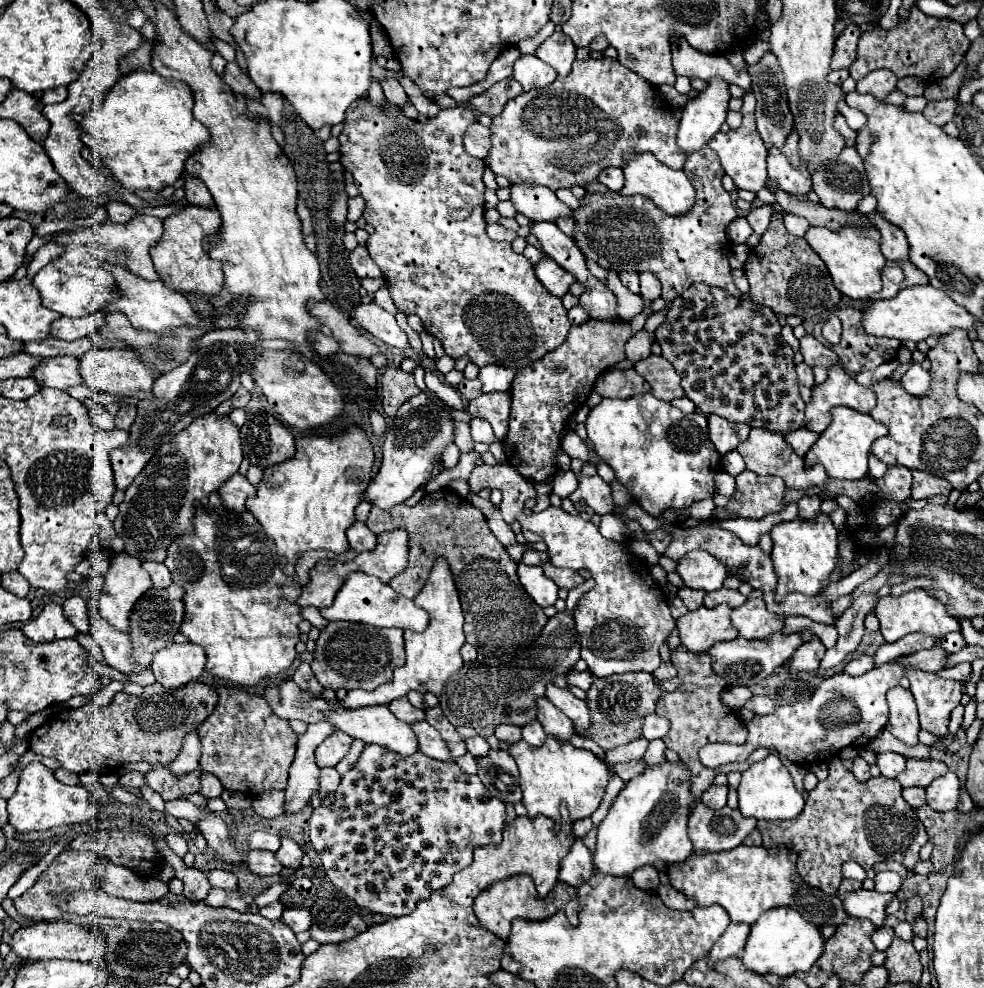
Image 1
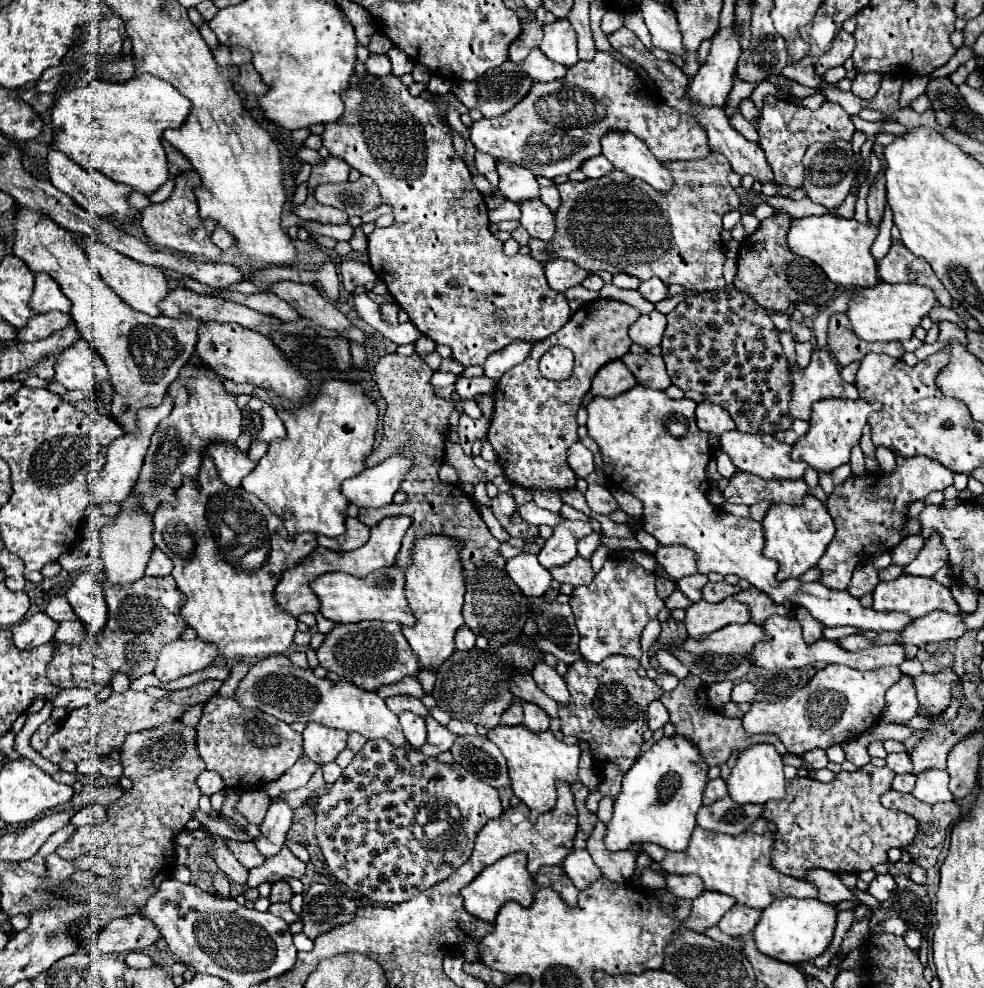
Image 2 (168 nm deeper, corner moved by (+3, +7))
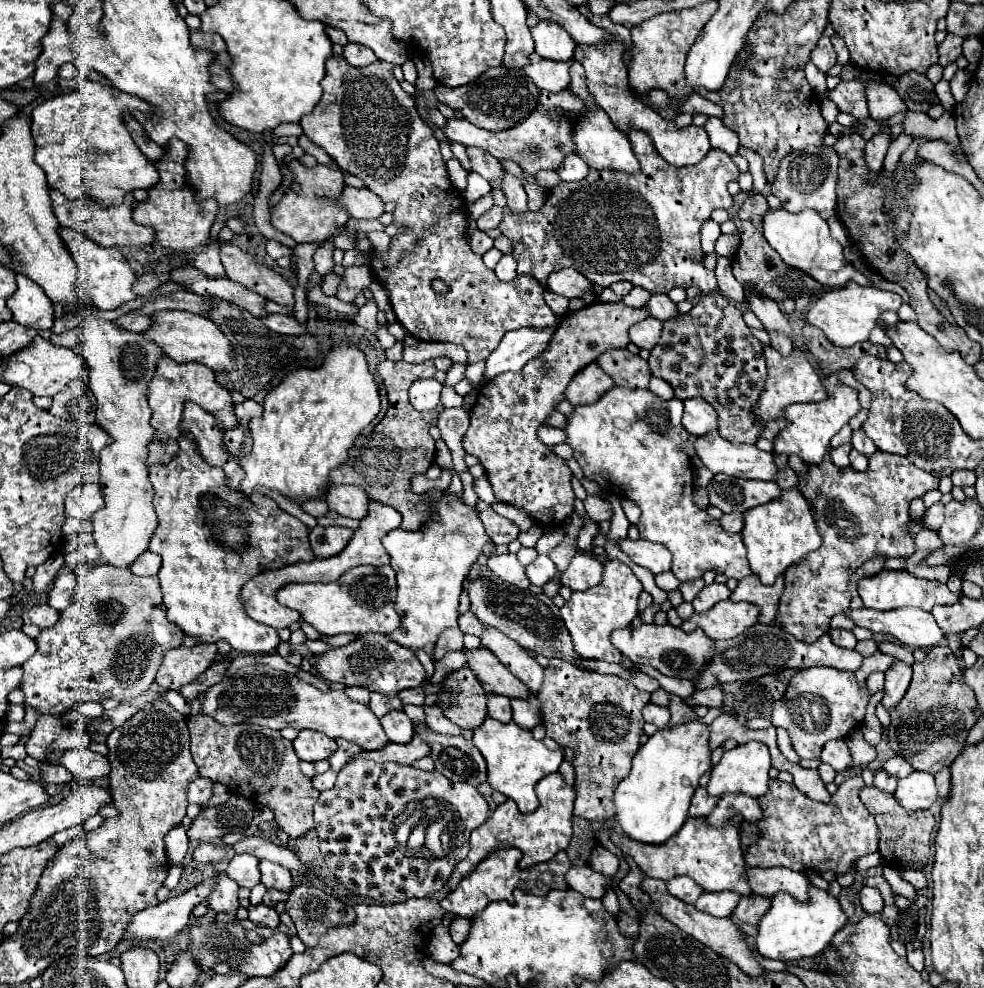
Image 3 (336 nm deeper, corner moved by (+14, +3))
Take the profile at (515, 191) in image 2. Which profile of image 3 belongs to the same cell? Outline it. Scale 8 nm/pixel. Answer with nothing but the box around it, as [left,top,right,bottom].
[466,147,504,181]

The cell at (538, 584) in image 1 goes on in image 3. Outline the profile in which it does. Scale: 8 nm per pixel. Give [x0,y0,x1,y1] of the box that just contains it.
[488,553,530,589]

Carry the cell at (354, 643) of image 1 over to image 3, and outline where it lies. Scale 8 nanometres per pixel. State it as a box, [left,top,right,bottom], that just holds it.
[316,633,426,697]

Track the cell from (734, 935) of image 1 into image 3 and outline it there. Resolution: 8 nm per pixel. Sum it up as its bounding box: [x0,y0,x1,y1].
[732,895,772,925]

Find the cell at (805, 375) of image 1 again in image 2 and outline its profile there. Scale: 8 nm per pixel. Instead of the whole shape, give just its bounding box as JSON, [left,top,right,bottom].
[797,343,811,367]

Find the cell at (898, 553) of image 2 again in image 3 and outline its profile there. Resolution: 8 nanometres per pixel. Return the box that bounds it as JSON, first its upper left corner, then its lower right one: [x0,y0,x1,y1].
[916,529,942,551]

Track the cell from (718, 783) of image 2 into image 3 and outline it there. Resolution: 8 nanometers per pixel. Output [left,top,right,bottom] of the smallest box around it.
[690,787,718,817]

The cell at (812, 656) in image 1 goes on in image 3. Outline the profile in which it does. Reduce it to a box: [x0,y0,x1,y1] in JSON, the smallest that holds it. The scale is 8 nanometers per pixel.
[774,451,938,643]

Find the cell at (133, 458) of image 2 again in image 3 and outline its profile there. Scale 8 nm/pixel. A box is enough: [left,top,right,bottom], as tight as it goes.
[64,483,104,521]

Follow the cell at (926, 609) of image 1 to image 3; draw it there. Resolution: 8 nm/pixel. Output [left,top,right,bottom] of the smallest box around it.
[858,569,960,611]

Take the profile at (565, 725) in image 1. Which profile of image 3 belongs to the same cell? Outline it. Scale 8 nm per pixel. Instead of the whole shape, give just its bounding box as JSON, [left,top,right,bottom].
[462,649,530,699]

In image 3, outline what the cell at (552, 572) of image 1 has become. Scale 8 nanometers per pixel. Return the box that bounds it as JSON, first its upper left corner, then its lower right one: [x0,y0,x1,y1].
[562,553,602,591]

